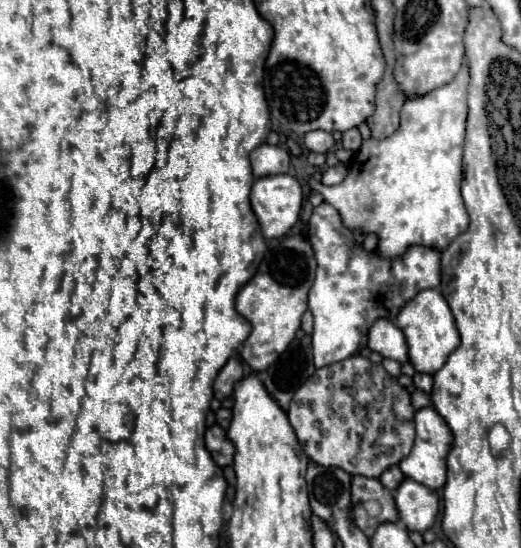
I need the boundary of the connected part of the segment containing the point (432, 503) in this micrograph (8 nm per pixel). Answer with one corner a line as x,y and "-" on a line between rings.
406,478
394,492
394,500
398,516
410,532
424,532
434,524
438,514
438,494
434,490

